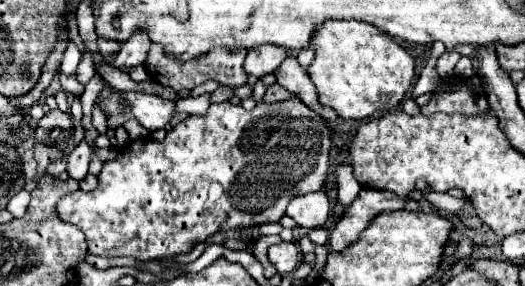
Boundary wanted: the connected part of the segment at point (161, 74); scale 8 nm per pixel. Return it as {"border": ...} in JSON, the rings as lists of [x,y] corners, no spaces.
{"border":[[[153,45],[151,53],[145,61],[149,77],[165,87],[171,87],[173,91],[181,91],[181,89],[193,89],[209,79],[227,85],[227,87],[241,87],[247,83],[247,73],[243,69],[243,61],[245,61],[245,53],[225,53],[225,49],[213,49],[213,53],[209,53],[209,57],[201,57],[201,61],[173,61],[171,57],[165,57],[165,53],[161,53],[161,45]]]}

